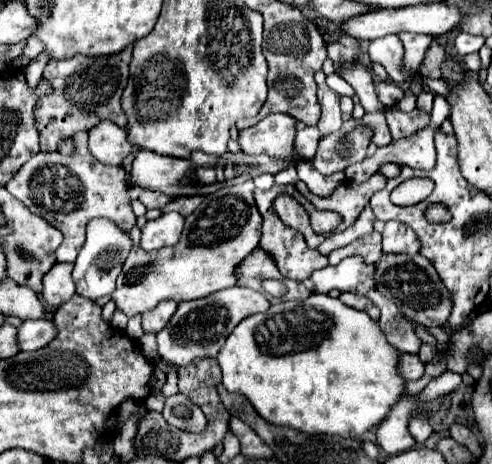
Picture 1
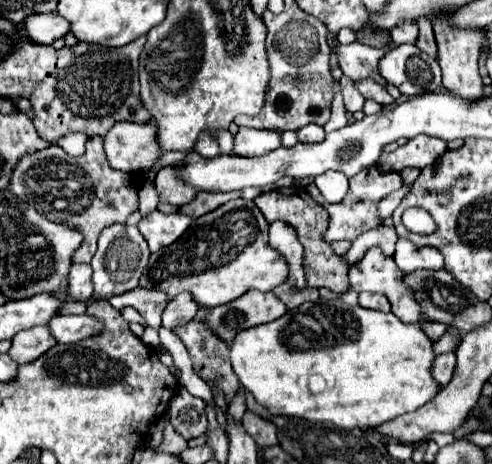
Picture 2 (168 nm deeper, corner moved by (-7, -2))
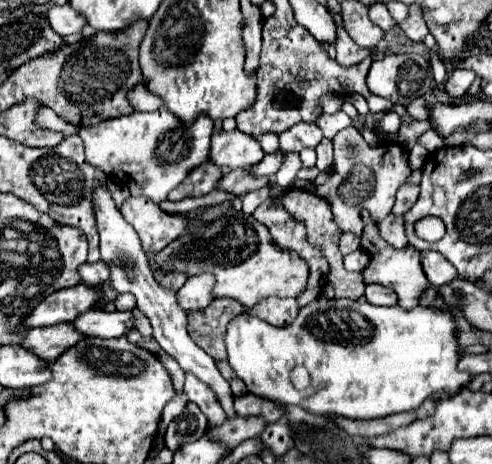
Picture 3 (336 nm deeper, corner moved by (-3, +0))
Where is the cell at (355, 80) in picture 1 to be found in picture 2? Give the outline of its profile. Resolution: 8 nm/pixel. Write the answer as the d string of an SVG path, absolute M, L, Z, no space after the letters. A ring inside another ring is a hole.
M328 32L328 46L336 50L338 64L342 72L350 80L360 80L360 78L376 78L384 82L378 74L378 62L392 46L384 48L370 48L362 42L352 42L352 44L340 44L334 32Z

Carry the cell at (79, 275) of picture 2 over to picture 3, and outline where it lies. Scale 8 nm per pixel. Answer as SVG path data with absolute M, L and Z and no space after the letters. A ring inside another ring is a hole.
M96 262L96 264L82 264L80 266L80 278L82 278L82 284L88 284L92 288L104 284L110 276L110 270L104 262Z

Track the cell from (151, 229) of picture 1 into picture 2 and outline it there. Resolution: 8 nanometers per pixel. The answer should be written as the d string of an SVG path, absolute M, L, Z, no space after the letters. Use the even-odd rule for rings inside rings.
M154 210L148 216L142 216L142 220L138 222L138 230L146 238L150 252L156 252L176 242L188 230L190 224L192 224L192 218L188 218L186 214L180 214L180 212L162 214L160 210Z

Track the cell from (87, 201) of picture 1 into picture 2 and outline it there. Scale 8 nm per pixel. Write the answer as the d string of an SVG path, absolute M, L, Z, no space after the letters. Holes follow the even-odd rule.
M100 136L88 138L86 152L82 156L70 156L56 144L22 156L12 170L8 188L48 220L66 224L84 234L84 246L74 254L76 264L90 264L100 232L110 224L124 224L138 208L138 192L132 174L124 174L108 166Z

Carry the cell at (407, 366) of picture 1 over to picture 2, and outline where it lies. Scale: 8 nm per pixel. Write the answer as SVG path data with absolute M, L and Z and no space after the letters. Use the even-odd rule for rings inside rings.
M446 352L446 354L436 356L432 374L434 374L438 384L446 386L452 380L452 376L454 376L454 368L456 368L456 356L454 356L454 352Z

